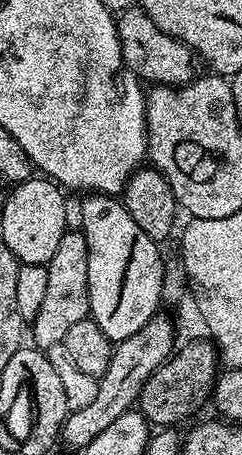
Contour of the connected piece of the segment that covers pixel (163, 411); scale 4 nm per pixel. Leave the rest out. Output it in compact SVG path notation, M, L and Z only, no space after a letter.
M208 338L193 339L176 348L168 361L143 385L139 410L157 429L169 429L181 423L196 407L201 407L212 396L213 384L219 374L219 352Z

